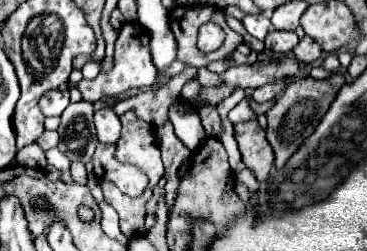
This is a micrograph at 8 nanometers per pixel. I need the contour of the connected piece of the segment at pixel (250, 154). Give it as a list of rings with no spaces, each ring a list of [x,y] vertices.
[[[257,120],[235,124],[235,138],[245,166],[255,174],[257,182],[265,182],[275,158],[269,142],[265,140],[265,132],[259,128]]]

